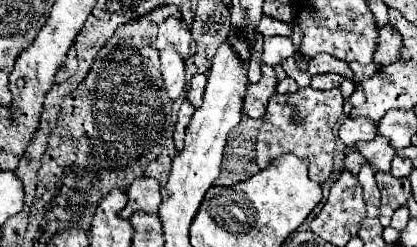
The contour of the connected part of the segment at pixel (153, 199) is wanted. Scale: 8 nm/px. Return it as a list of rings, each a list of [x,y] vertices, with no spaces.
[[[143,177],[143,179],[135,179],[129,189],[127,189],[127,205],[125,209],[119,211],[119,217],[129,219],[135,211],[145,211],[145,213],[157,213],[159,205],[161,205],[161,193],[159,193],[159,181],[151,179],[151,177]]]

